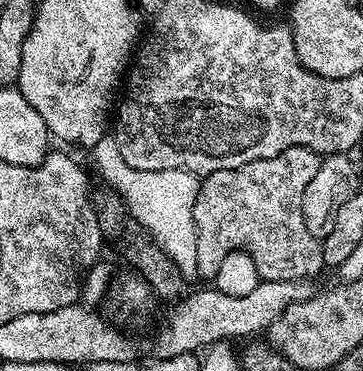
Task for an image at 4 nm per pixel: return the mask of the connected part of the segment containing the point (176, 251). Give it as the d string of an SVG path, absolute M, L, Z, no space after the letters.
M110 135L100 138L92 147L92 153L95 171L106 180L103 182L109 188L121 195L131 215L145 227L148 235L152 235L154 242L169 255L172 263L180 267L180 275L187 279L197 278L194 204L200 184L199 174L183 169L136 171L136 167L128 167L128 163L124 163L117 140Z

